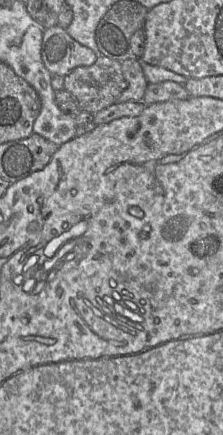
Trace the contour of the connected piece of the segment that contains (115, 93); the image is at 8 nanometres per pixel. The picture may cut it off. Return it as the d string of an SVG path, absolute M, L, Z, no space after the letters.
M103 55L97 57L92 65L76 67L64 76L64 89L73 95L82 111L91 114L115 103L126 86L121 63Z

